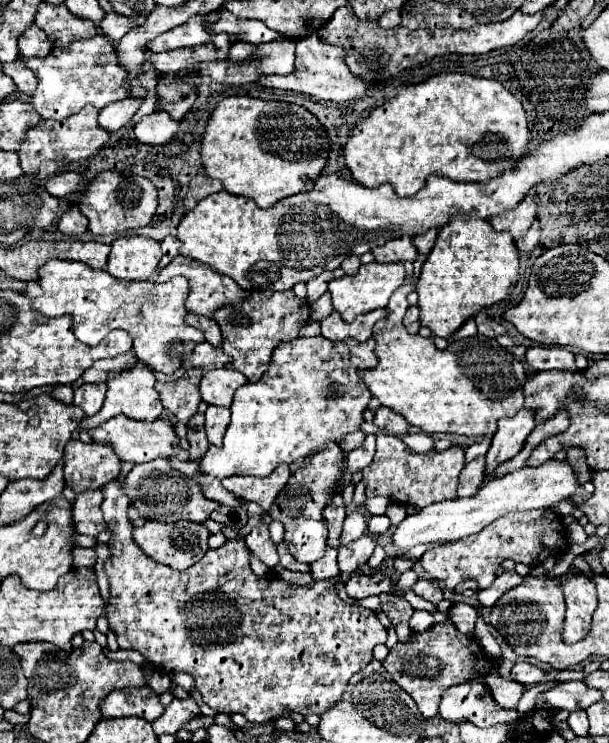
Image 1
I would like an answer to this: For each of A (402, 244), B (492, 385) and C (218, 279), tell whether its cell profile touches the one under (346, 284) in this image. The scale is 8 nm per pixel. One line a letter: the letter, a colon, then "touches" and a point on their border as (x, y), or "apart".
A: touches (388, 262)
B: touches (392, 294)
C: apart

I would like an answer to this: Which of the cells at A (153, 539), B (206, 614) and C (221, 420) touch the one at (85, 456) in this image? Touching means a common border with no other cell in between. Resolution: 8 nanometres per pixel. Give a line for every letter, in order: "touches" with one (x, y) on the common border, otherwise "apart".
A: apart
B: touches (107, 482)
C: apart

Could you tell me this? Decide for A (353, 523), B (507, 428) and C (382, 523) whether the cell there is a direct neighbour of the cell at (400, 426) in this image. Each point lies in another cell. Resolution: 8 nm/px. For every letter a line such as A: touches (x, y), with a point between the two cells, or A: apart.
A: apart
B: apart
C: apart

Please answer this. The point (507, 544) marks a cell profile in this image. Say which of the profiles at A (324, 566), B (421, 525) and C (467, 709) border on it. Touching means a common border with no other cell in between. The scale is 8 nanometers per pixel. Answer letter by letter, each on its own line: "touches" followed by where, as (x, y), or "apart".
A: apart
B: touches (488, 525)
C: apart

